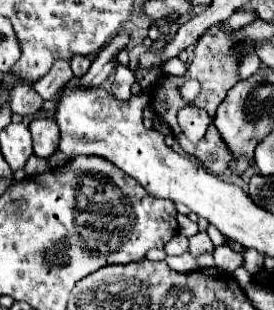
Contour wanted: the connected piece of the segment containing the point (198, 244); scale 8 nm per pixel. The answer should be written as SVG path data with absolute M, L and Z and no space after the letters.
M200 231L198 235L190 237L190 247L188 247L188 253L198 259L202 253L212 253L214 251L214 245L210 241L210 237L206 231Z

